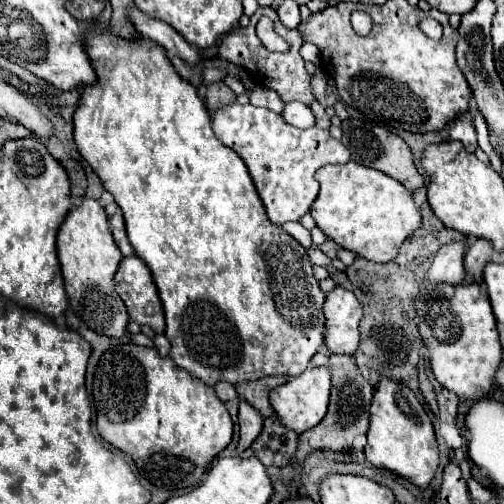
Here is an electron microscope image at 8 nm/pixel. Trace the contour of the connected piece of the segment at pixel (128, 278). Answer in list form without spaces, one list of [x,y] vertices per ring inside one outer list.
[[[137,255],[123,257],[115,275],[115,291],[123,299],[131,321],[149,325],[159,335],[165,331],[163,305],[157,287],[153,287],[151,269]]]

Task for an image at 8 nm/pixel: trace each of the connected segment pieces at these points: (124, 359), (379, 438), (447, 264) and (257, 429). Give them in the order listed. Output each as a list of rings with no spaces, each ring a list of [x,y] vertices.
[[[125,343],[105,351],[93,379],[93,403],[101,439],[127,453],[155,487],[197,485],[213,457],[231,443],[233,421],[213,387],[161,357],[157,349]]]
[[[379,379],[369,417],[365,457],[371,465],[389,469],[401,477],[407,477],[417,487],[427,487],[439,467],[439,451],[433,433],[433,423],[425,413],[423,405],[415,393],[405,383],[395,383],[393,379]]]
[[[453,241],[439,249],[439,253],[433,259],[433,265],[427,273],[427,279],[423,285],[435,285],[435,283],[451,283],[459,285],[465,279],[465,267],[463,267],[463,255],[465,255],[467,241]]]
[[[243,399],[239,403],[239,427],[241,427],[241,435],[239,435],[237,451],[243,453],[257,439],[257,435],[261,433],[261,427],[263,427],[261,415]]]

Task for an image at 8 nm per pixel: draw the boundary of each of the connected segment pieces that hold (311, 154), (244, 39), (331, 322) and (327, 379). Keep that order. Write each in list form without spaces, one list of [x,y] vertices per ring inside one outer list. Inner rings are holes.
[[[227,105],[219,111],[211,113],[213,131],[219,141],[231,147],[247,165],[253,185],[261,203],[265,205],[267,217],[275,225],[283,225],[287,221],[299,221],[315,201],[319,193],[319,183],[315,179],[315,171],[327,163],[347,163],[349,151],[347,147],[333,139],[329,131],[319,127],[297,129],[285,119],[269,109],[247,105]]]
[[[259,7],[259,9],[255,11],[255,15],[251,17],[251,23],[249,23],[245,29],[235,29],[235,31],[227,33],[227,35],[221,39],[219,57],[223,57],[223,59],[227,59],[227,61],[231,61],[231,63],[235,63],[235,65],[239,65],[239,67],[243,67],[243,69],[249,73],[249,77],[251,77],[257,85],[269,87],[269,89],[277,91],[283,103],[301,101],[301,103],[305,103],[305,105],[311,105],[311,103],[315,101],[315,95],[313,95],[313,91],[311,91],[311,77],[309,77],[309,73],[307,73],[307,69],[305,69],[305,61],[303,61],[303,57],[299,55],[299,47],[301,47],[301,45],[303,45],[301,33],[299,33],[297,29],[285,29],[285,27],[281,25],[281,21],[279,21],[279,17],[277,17],[277,13],[275,13],[273,7]],[[261,15],[267,15],[267,17],[273,21],[277,33],[279,33],[281,37],[285,37],[285,41],[289,43],[289,51],[285,51],[285,53],[275,53],[275,51],[269,51],[269,49],[263,47],[263,43],[261,43],[259,37],[255,35],[255,23],[259,21]]]
[[[335,287],[325,297],[325,347],[329,353],[353,355],[359,345],[359,321],[363,309],[353,291]]]
[[[309,367],[299,377],[289,379],[285,385],[275,387],[269,395],[269,403],[273,411],[277,413],[277,419],[283,421],[285,427],[291,427],[291,431],[303,433],[311,427],[315,427],[327,413],[329,405],[329,391],[331,391],[331,373],[327,367]]]

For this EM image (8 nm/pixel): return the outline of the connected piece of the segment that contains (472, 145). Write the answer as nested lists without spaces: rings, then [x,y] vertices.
[[[469,111],[463,113],[463,115],[457,115],[457,119],[453,121],[451,139],[453,141],[461,141],[467,151],[475,151],[477,149],[477,133],[475,133],[475,127],[471,123],[471,113]]]

